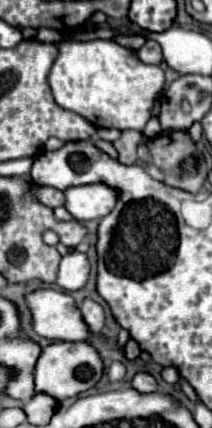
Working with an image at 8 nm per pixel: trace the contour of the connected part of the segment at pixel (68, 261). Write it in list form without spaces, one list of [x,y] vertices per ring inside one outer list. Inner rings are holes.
[[[69,252],[67,256],[61,258],[57,284],[63,290],[69,290],[69,292],[71,290],[81,290],[89,280],[89,272],[91,272],[91,264],[89,264],[87,254]]]

